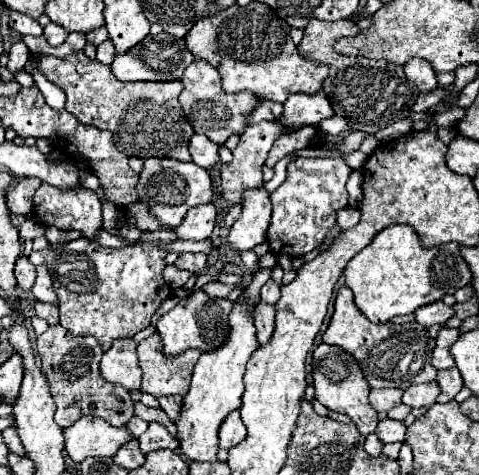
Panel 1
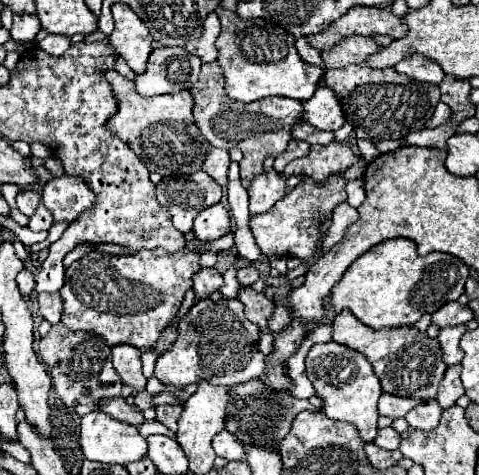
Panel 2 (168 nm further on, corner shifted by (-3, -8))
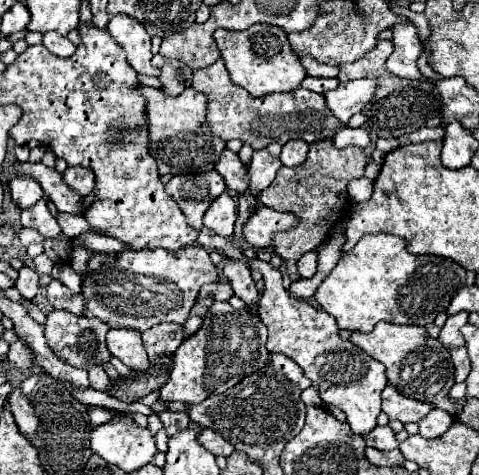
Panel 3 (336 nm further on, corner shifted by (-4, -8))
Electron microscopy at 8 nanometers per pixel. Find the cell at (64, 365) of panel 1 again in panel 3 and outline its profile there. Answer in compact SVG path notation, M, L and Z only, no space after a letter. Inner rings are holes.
M65 310L49 312L47 322L45 322L45 338L51 346L51 350L55 352L55 356L59 360L63 360L65 364L71 364L71 366L83 368L83 370L87 370L91 364L109 362L111 354L105 344L107 330L109 330L109 326L105 322L101 322L99 318L73 316L71 312L65 312Z

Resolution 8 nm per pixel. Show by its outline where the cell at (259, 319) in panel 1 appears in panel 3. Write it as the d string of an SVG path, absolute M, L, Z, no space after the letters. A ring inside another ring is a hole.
M227 258L223 272L225 272L229 284L233 286L235 296L241 298L247 304L247 308L251 308L259 300L259 292L255 288L253 278L251 278L251 268L243 260Z

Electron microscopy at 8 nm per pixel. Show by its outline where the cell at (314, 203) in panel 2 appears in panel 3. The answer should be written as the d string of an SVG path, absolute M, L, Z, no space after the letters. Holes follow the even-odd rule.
M261 208L259 212L251 214L243 226L245 240L255 248L267 248L271 244L271 236L279 230L287 230L295 226L299 220L285 212L275 212L271 208Z

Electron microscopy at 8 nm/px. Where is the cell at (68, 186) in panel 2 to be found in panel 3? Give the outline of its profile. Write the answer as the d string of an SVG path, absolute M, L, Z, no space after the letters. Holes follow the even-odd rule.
M67 166L67 170L63 172L63 180L67 182L67 186L75 188L75 192L79 192L81 196L91 194L91 190L95 188L95 174L91 168Z

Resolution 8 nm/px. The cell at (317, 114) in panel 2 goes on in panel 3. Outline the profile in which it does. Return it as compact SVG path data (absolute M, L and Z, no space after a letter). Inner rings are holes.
M353 80L353 82L345 82L339 84L337 90L331 90L325 94L327 106L331 108L331 112L341 120L341 122L349 122L349 118L357 112L361 112L365 108L365 104L369 104L375 96L377 90L377 82L375 80Z

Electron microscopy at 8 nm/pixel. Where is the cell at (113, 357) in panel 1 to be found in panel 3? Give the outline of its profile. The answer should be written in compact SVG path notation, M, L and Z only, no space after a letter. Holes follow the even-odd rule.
M111 328L107 332L107 348L131 370L147 370L151 364L141 342L141 332L133 328Z

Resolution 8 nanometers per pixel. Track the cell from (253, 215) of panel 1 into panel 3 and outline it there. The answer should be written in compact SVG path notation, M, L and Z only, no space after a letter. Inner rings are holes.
M255 150L253 152L253 160L249 164L249 174L251 174L249 192L255 196L263 188L267 188L275 180L277 170L281 166L283 166L281 160L277 156L269 154L269 150Z

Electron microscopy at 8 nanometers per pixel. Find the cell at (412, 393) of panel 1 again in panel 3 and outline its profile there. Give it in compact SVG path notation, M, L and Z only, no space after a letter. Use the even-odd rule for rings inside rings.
M433 408L425 420L419 422L419 434L427 440L437 440L439 436L443 436L447 432L447 428L451 428L451 424L455 422L455 418L439 408Z

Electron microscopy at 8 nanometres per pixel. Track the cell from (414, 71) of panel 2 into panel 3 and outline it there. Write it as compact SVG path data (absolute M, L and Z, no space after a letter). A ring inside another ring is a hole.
M393 24L389 28L393 32L393 44L395 50L387 60L387 68L401 78L417 78L417 80L425 80L421 76L421 72L417 70L417 58L423 52L421 40L417 36L417 28L413 24Z

